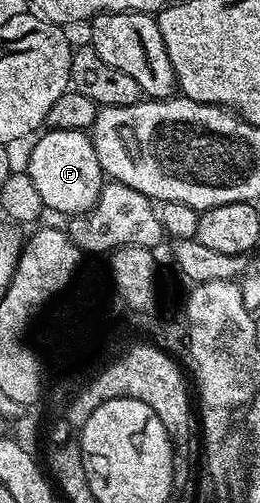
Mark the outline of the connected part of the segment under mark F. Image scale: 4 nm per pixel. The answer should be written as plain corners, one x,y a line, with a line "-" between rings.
47,129
44,137
34,138
35,146
27,157
25,172
33,179
44,206
55,213
84,213
97,203
105,184
105,174
97,159
95,142
84,130

